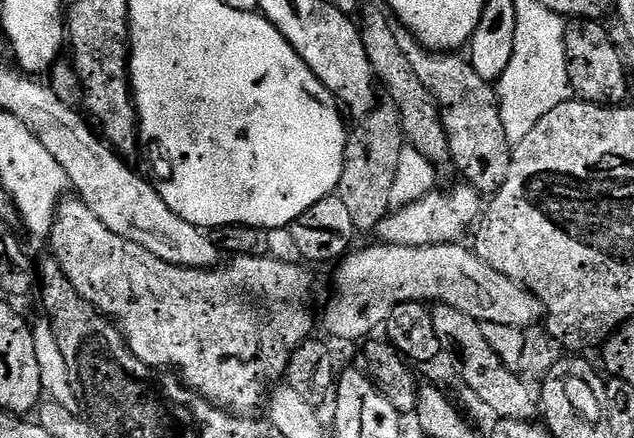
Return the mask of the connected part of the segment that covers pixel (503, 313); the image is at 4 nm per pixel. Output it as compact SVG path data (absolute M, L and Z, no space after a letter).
M374 242L371 248L351 251L337 265L334 272L334 293L326 304L326 313L321 313L320 324L327 328L338 340L365 341L373 337L374 332L385 325L388 314L396 306L404 302L433 302L456 306L456 310L468 314L468 318L476 318L482 324L499 324L530 330L534 323L543 319L541 302L530 291L500 274L500 270L492 270L488 262L484 262L465 243L429 244L428 246L400 246L399 244L383 244Z

